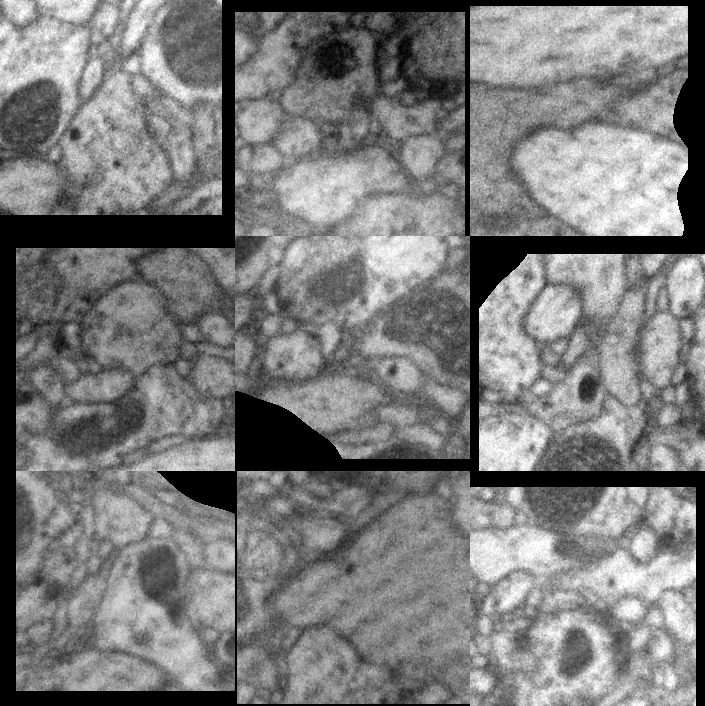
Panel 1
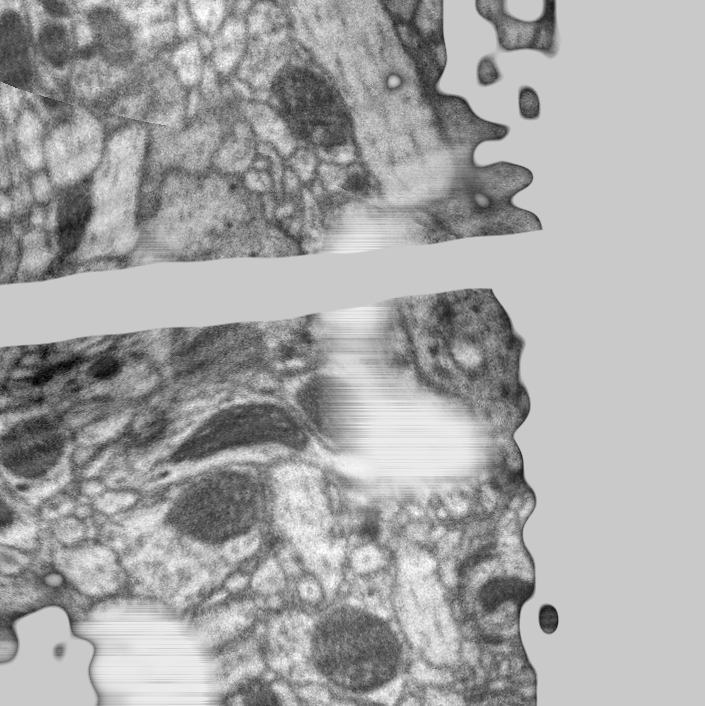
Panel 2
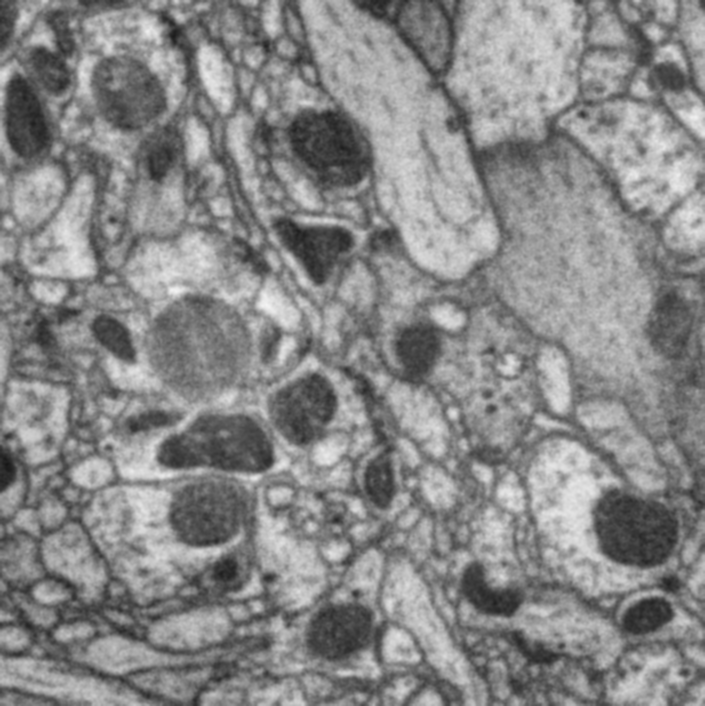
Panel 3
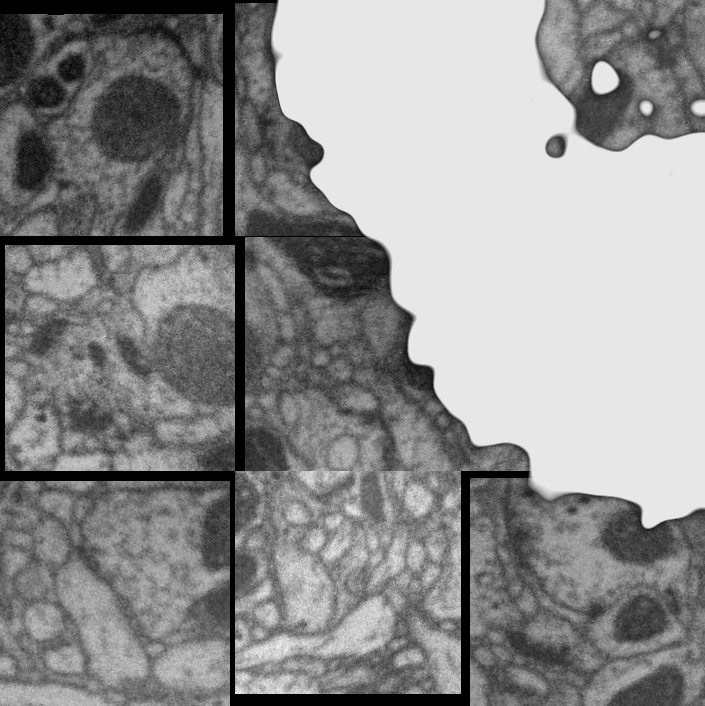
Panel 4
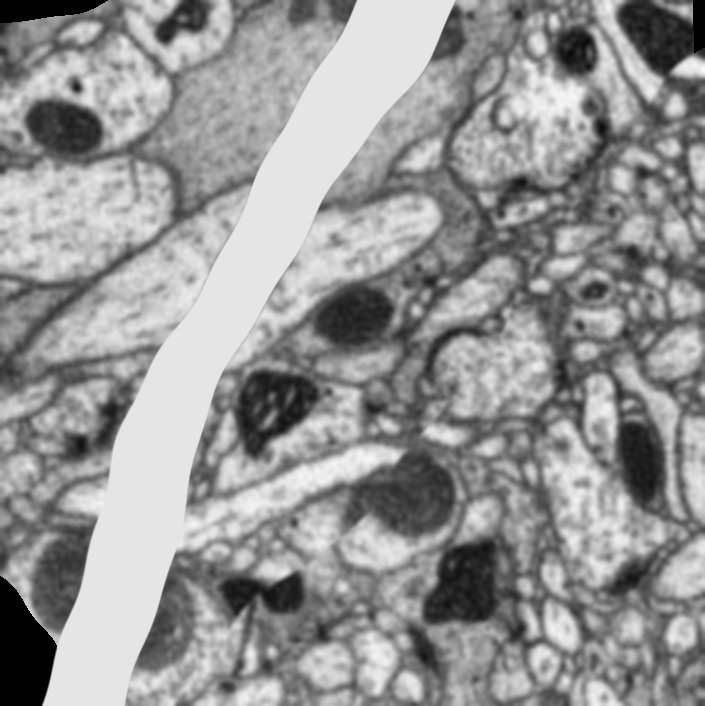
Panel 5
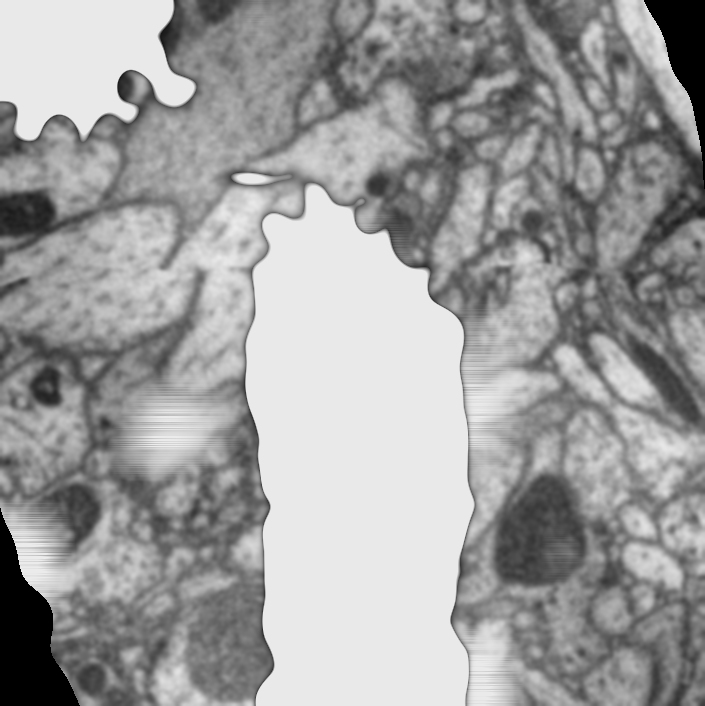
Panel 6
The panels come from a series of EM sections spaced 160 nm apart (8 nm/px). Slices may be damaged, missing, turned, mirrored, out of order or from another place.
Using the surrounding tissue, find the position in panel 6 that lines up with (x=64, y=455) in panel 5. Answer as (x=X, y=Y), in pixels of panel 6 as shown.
(x=186, y=533)

